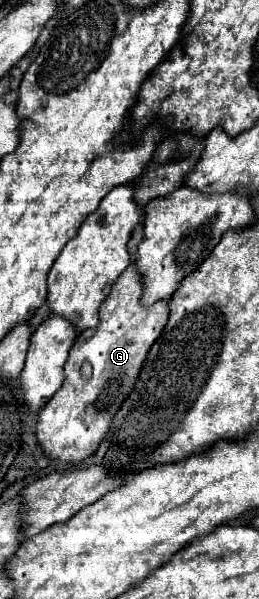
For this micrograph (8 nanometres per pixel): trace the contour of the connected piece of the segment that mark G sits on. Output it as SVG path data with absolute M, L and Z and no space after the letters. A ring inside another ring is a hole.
M131 263L115 281L109 297L101 303L99 325L77 335L65 363L65 383L39 413L37 441L45 457L61 459L65 463L81 463L97 451L101 439L109 433L113 413L117 413L121 401L125 401L133 389L137 373L145 361L145 353L157 335L161 335L169 317L167 301L145 307L141 305L141 291L141 277L137 267ZM83 361L93 365L93 377L89 381L83 381L79 373Z

